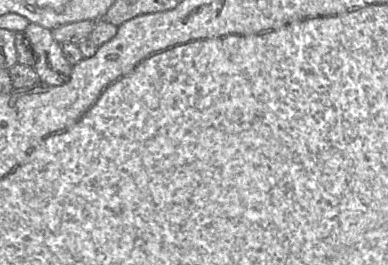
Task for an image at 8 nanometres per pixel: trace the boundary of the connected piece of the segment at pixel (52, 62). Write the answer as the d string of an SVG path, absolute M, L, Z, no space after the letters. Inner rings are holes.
M30 22L24 33L36 54L33 68L39 76L39 84L65 84L70 79L72 66L64 57L61 44L54 40L51 30Z

